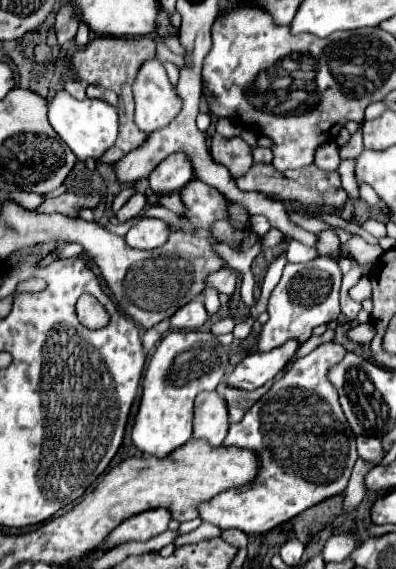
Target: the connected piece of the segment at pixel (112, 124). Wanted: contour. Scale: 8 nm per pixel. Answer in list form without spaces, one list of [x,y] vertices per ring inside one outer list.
[[[63,88],[49,100],[49,124],[61,136],[61,140],[71,148],[79,160],[95,158],[99,160],[105,150],[115,144],[117,138],[117,110],[103,100],[75,100]]]

